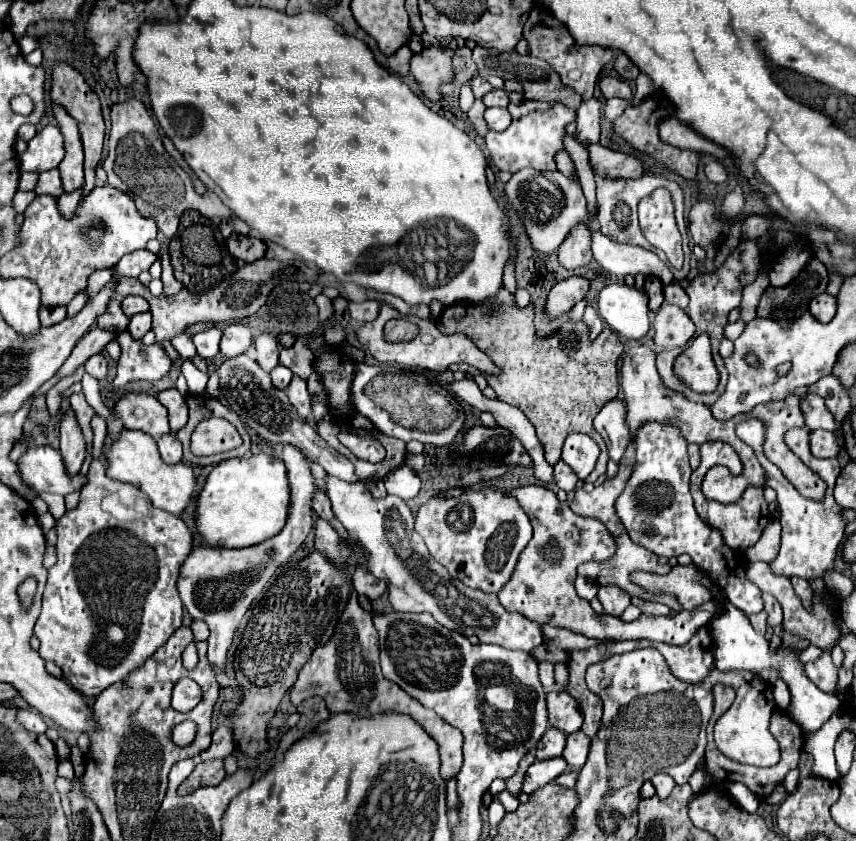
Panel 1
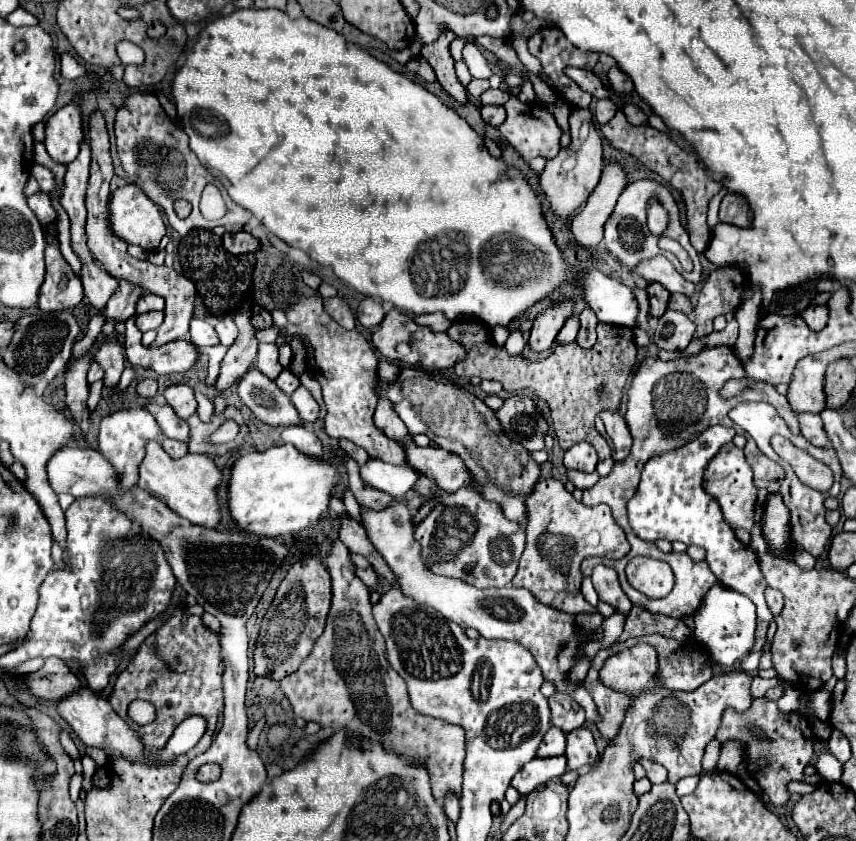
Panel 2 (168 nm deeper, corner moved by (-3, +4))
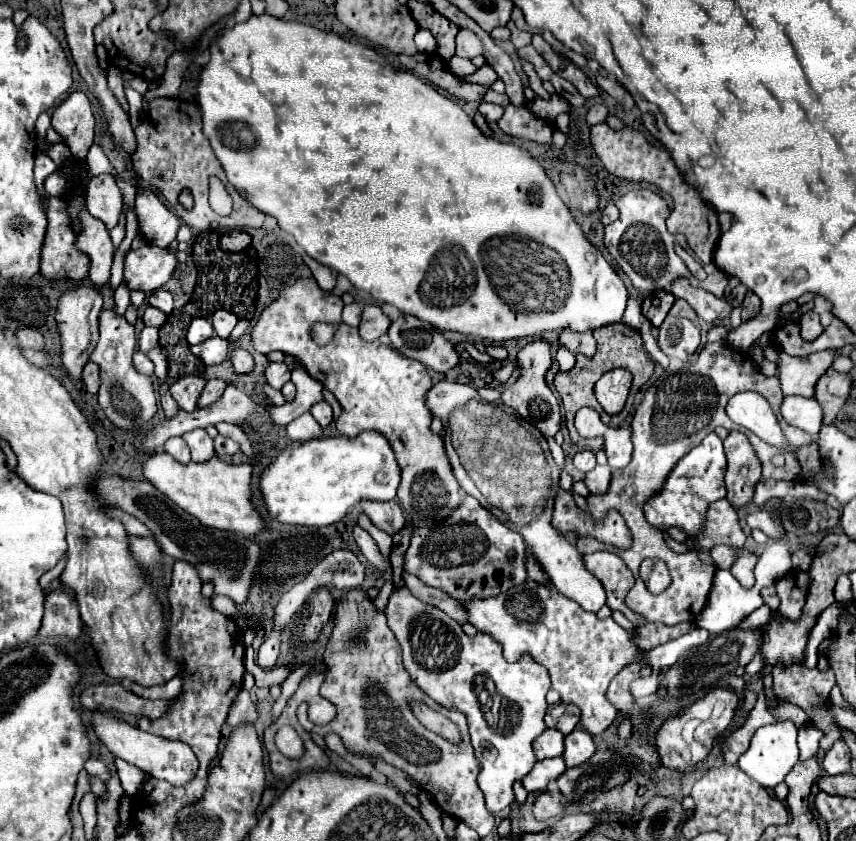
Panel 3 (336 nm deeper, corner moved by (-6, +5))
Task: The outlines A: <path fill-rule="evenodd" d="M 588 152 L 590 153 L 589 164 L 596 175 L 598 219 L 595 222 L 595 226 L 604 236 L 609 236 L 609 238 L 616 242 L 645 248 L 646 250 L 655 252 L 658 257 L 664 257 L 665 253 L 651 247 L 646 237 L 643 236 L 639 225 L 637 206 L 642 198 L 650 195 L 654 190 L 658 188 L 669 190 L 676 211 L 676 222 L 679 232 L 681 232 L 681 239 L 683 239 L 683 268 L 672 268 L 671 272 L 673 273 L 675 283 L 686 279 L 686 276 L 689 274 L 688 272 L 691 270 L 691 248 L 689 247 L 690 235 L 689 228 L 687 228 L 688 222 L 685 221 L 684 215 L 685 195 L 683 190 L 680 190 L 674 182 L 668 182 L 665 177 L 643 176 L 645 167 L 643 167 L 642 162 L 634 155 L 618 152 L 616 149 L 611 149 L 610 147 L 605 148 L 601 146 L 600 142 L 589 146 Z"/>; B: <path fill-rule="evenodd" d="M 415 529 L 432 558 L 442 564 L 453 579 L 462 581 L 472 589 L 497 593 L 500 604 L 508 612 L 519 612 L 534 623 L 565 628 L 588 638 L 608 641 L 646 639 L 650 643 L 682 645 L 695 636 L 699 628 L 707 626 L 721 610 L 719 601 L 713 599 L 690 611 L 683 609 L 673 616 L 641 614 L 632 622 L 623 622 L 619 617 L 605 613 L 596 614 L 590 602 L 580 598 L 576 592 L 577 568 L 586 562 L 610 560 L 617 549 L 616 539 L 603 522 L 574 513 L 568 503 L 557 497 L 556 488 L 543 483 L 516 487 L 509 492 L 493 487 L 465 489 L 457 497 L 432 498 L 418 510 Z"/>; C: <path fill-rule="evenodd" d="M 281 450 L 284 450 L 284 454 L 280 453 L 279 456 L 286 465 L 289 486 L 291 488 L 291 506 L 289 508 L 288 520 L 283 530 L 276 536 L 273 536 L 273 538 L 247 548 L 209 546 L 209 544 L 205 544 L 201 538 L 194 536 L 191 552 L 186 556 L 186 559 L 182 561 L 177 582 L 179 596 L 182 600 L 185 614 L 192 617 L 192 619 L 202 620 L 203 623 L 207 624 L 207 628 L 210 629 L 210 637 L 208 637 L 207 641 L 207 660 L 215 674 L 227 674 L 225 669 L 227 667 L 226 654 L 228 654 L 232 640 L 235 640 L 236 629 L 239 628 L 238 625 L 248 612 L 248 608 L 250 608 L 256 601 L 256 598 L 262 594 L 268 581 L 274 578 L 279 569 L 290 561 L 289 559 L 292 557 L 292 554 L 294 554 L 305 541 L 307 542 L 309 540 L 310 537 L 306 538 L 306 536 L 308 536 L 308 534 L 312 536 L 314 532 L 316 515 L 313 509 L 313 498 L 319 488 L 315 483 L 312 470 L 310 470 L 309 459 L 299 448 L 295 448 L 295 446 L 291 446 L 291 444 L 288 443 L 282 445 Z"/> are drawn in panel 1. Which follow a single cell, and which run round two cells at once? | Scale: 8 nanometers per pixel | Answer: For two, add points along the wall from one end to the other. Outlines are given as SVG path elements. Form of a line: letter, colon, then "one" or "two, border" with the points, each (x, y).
A: two, border (642, 176), (615, 179), (596, 177)
B: two, border (508, 492), (523, 509), (532, 534), (518, 556), (509, 579), (496, 592)
C: one

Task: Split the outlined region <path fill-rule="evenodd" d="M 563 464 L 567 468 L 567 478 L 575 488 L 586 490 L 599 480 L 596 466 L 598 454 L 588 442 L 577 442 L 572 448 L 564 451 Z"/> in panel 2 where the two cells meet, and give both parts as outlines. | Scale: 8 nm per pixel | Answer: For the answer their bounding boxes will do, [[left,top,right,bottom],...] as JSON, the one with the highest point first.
[[563,442,598,473],[566,469,600,491]]

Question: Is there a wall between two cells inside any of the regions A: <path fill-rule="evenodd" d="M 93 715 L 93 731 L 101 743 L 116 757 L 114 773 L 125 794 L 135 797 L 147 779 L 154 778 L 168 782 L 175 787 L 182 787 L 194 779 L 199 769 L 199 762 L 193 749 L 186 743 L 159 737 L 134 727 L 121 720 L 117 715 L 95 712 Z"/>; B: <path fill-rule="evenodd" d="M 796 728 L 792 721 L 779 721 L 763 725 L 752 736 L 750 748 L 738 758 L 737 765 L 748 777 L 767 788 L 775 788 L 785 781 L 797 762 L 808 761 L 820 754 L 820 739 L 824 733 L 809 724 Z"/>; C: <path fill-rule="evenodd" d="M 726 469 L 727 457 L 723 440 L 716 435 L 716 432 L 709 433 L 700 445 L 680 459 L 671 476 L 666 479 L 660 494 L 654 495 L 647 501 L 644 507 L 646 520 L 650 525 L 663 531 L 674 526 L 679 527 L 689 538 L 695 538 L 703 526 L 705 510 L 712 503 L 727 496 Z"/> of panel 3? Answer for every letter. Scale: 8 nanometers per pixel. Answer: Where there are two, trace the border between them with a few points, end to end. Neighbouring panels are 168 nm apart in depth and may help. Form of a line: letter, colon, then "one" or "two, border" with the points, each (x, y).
A: two, border (116, 759), (118, 757), (122, 758), (141, 768), (150, 776)
B: two, border (798, 728), (795, 741), (798, 748), (797, 758), (799, 761)
C: one

